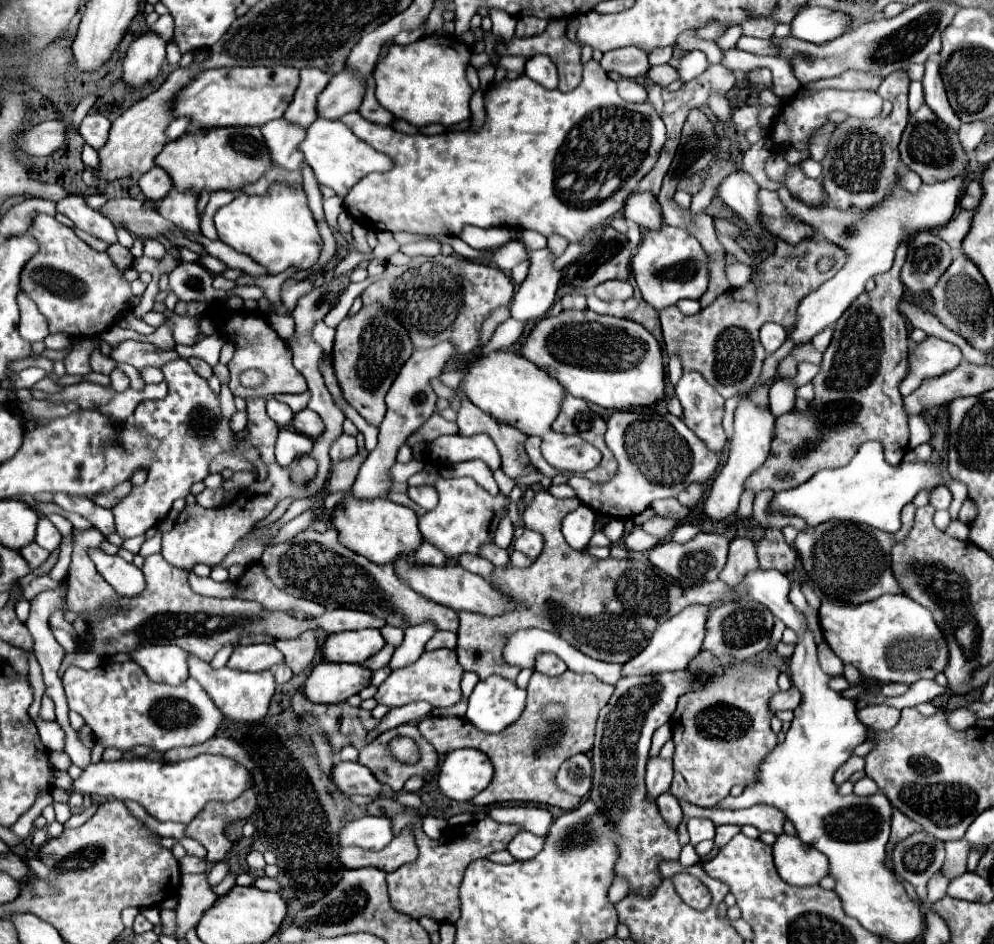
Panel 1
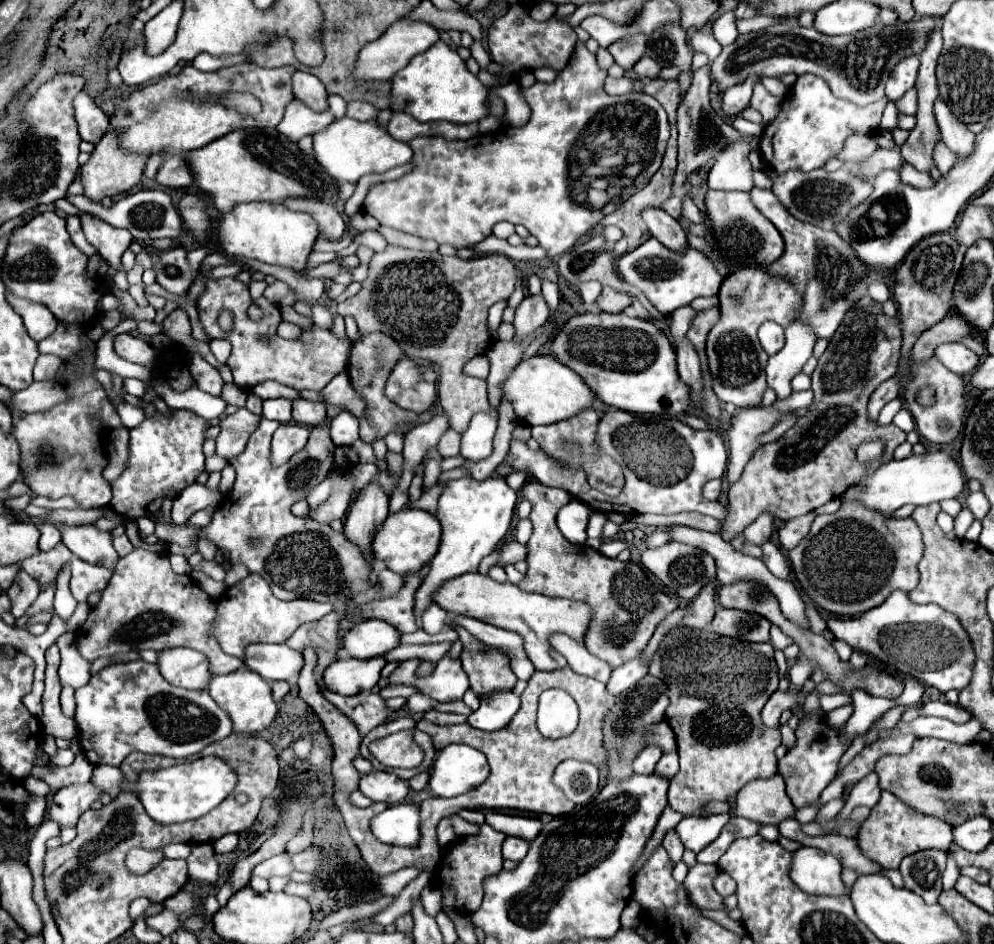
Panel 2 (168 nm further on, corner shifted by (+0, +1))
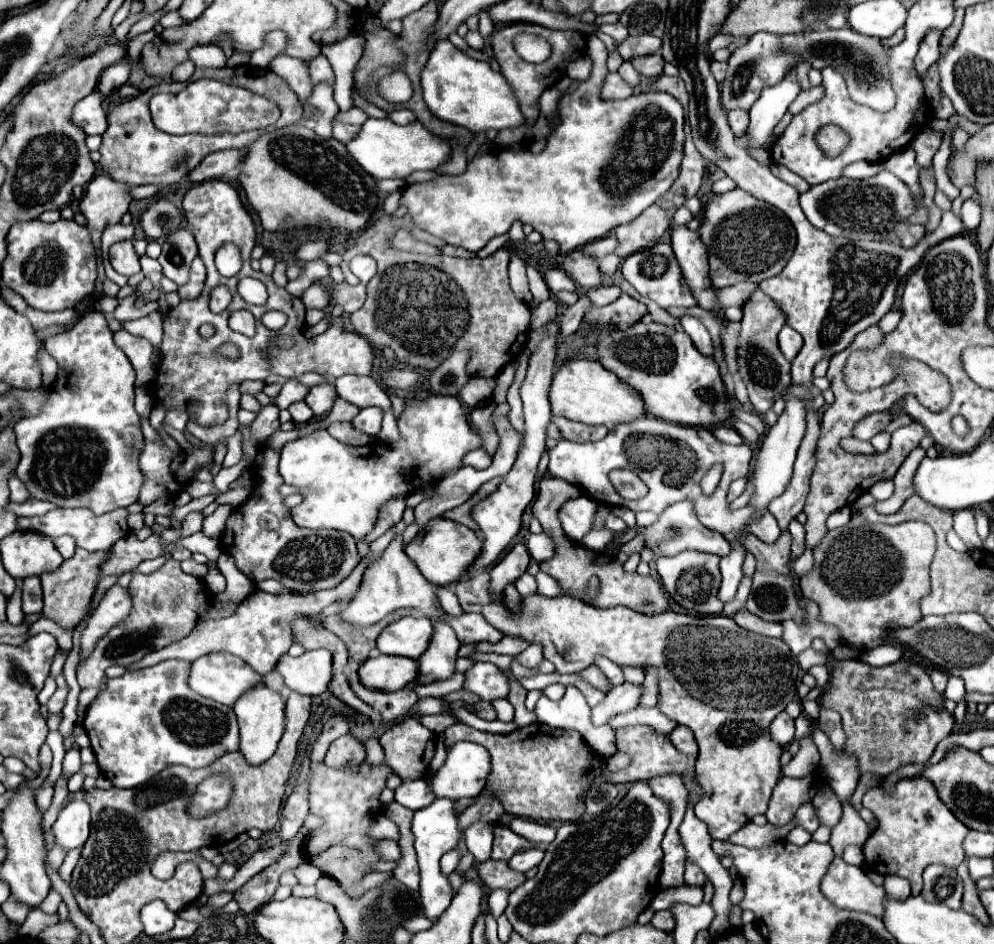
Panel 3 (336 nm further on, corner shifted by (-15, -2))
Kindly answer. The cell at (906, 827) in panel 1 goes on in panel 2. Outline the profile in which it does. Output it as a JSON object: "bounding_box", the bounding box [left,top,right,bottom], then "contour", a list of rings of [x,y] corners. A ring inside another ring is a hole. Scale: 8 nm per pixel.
{"bounding_box":[857,790,953,870],"contour":[[[883,790],[881,800],[871,810],[871,816],[863,822],[863,826],[857,834],[857,844],[869,860],[873,860],[881,868],[889,870],[889,868],[899,868],[899,864],[905,856],[911,856],[913,852],[921,852],[925,848],[935,848],[935,850],[947,852],[953,842],[951,830],[953,830],[951,824],[937,820],[933,816],[925,816],[925,814],[909,808],[895,794]]]}

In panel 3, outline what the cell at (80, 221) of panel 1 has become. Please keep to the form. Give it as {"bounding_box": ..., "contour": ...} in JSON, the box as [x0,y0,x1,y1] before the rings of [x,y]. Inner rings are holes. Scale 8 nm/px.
{"bounding_box":[108,239,140,277],"contour":[[[132,239],[114,243],[108,253],[110,253],[110,263],[112,263],[112,267],[114,267],[118,273],[130,277],[130,275],[134,275],[134,273],[140,271],[140,261],[138,261],[138,255],[136,255],[136,251],[134,251]]]}

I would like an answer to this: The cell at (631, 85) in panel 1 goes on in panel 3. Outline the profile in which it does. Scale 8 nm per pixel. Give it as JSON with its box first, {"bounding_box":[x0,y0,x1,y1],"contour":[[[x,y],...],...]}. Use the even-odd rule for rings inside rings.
{"bounding_box":[602,73,634,99],"contour":[[[610,73],[602,87],[604,99],[624,99],[624,97],[630,97],[632,93],[634,93],[632,85],[628,85],[618,73]]]}

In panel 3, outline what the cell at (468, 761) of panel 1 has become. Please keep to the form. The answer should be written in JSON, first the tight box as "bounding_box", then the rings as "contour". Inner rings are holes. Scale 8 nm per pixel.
{"bounding_box":[432,741,492,801],"contour":[[[460,741],[448,749],[446,763],[432,781],[432,791],[436,797],[454,801],[462,797],[476,797],[486,787],[490,771],[492,765],[486,747]]]}

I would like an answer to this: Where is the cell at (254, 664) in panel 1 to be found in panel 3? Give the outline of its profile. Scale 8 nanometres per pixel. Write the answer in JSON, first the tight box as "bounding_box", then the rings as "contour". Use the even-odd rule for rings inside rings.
{"bounding_box":[276,649,332,695],"contour":[[[326,649],[306,651],[300,657],[286,653],[278,659],[276,671],[292,691],[300,695],[320,695],[332,679],[332,655]]]}

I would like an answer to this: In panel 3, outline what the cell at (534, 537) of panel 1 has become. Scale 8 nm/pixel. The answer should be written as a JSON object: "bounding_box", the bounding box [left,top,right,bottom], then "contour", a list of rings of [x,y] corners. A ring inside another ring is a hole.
{"bounding_box":[490,543,530,597],"contour":[[[522,543],[514,545],[514,549],[498,565],[492,567],[492,571],[490,571],[490,577],[492,577],[490,591],[494,595],[502,597],[506,583],[514,583],[526,571],[528,563],[530,563],[530,553],[528,553],[526,545],[522,545]]]}

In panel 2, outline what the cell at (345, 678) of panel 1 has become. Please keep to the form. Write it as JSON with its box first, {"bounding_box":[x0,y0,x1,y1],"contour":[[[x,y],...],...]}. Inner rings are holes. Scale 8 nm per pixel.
{"bounding_box":[325,656,387,696],"contour":[[[383,656],[369,660],[337,660],[325,670],[325,686],[343,696],[371,690],[379,682],[385,664],[387,660]]]}

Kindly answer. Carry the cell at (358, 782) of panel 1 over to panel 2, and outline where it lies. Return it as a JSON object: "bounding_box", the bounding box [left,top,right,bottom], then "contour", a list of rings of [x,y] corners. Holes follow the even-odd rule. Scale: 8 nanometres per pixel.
{"bounding_box":[359,770,409,804],"contour":[[[377,770],[367,776],[361,776],[359,788],[373,802],[387,802],[387,804],[397,804],[405,800],[409,792],[409,784],[405,780],[397,778],[395,774],[377,772]]]}

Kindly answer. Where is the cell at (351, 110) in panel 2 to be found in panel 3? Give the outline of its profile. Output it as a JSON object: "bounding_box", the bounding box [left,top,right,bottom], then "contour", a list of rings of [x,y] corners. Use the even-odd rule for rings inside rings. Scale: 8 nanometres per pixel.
{"bounding_box":[334,107,368,127],"contour":[[[352,107],[352,111],[338,113],[334,119],[340,119],[340,123],[350,123],[350,125],[358,125],[358,127],[360,127],[360,125],[368,119],[368,115],[366,115],[366,111],[360,109],[360,107]]]}

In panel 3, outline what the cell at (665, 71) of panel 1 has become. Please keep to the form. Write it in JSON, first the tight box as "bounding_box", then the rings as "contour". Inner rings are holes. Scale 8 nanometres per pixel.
{"bounding_box":[630,53,664,77],"contour":[[[654,53],[654,55],[646,55],[646,57],[640,57],[640,59],[632,59],[630,61],[634,65],[634,69],[644,75],[644,77],[658,77],[664,69],[664,59],[662,55]]]}

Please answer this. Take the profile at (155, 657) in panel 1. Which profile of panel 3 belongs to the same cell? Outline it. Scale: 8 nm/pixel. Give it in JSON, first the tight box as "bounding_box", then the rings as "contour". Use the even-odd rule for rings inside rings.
{"bounding_box":[190,653,262,707],"contour":[[[228,653],[204,655],[196,659],[190,669],[190,687],[196,693],[230,707],[248,687],[256,687],[256,683],[262,683],[262,677],[242,659]]]}

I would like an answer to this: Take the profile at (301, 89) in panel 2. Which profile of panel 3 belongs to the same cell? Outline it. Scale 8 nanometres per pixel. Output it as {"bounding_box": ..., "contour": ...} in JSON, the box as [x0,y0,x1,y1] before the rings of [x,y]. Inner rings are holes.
{"bounding_box":[310,55,334,85],"contour":[[[318,55],[310,61],[310,79],[314,85],[320,85],[320,83],[334,85],[334,73],[332,73],[332,67],[324,55]]]}

